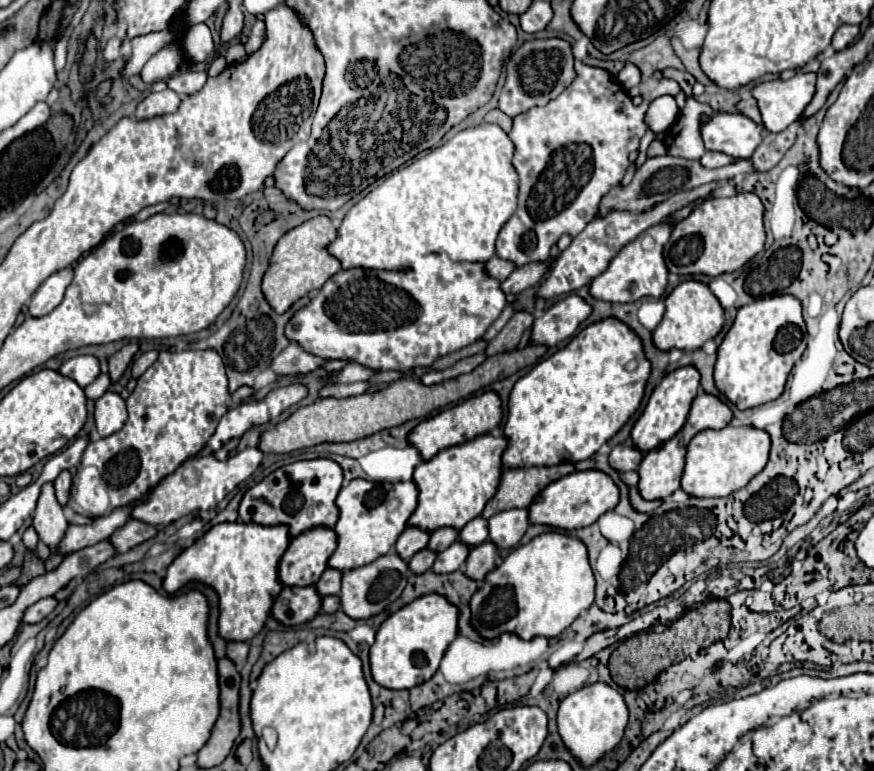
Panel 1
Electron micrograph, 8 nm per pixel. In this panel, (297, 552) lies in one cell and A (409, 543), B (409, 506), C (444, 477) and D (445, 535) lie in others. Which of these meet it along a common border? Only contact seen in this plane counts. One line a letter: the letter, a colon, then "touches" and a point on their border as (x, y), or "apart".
A: apart
B: touches (335, 546)
C: apart
D: apart

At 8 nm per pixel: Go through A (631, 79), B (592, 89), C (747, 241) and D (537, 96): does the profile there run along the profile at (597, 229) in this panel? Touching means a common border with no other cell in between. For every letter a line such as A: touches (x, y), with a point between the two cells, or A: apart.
A: apart
B: touches (585, 226)
C: touches (726, 197)
D: apart

